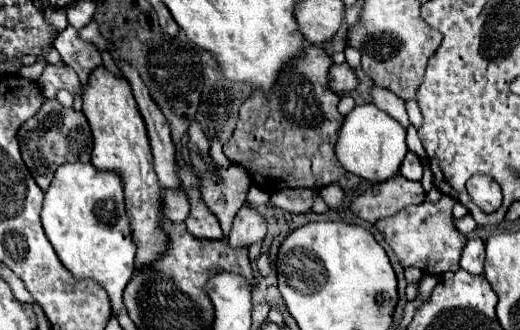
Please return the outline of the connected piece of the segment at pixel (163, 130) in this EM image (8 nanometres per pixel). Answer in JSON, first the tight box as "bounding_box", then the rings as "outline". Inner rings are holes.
{"bounding_box":[119,64,179,188],"outline":[[[119,64],[119,68],[123,70],[125,78],[129,80],[131,88],[133,88],[133,96],[139,106],[139,112],[145,120],[149,142],[151,142],[151,152],[153,152],[153,160],[155,160],[155,174],[163,188],[179,188],[179,178],[175,176],[175,164],[177,164],[175,146],[171,142],[169,124],[167,124],[165,116],[161,114],[157,104],[151,100],[137,70],[129,64]]]}

